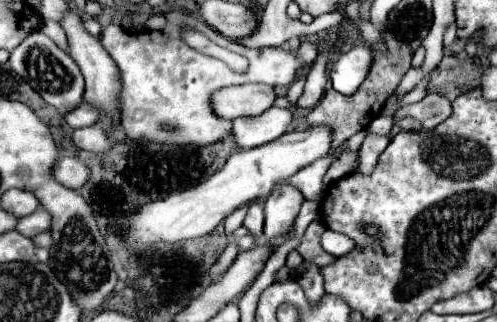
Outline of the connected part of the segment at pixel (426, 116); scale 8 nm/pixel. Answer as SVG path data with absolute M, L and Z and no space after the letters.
M426 94L420 102L400 108L394 118L394 124L399 123L407 116L414 116L426 130L436 128L440 122L444 122L450 116L450 100L442 98L440 94Z

